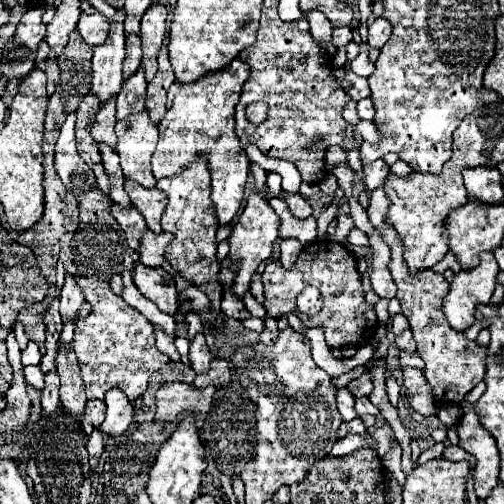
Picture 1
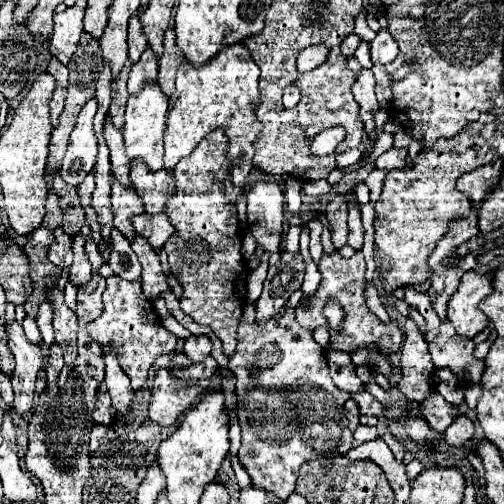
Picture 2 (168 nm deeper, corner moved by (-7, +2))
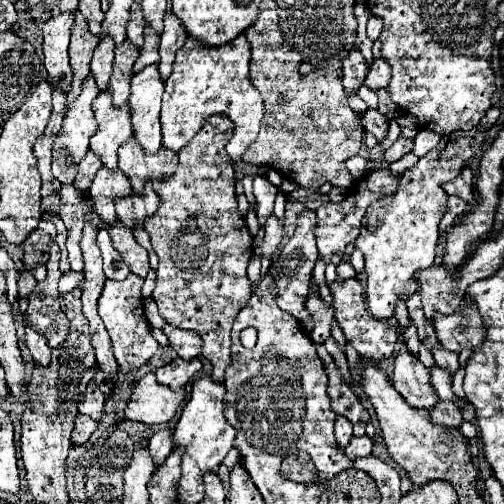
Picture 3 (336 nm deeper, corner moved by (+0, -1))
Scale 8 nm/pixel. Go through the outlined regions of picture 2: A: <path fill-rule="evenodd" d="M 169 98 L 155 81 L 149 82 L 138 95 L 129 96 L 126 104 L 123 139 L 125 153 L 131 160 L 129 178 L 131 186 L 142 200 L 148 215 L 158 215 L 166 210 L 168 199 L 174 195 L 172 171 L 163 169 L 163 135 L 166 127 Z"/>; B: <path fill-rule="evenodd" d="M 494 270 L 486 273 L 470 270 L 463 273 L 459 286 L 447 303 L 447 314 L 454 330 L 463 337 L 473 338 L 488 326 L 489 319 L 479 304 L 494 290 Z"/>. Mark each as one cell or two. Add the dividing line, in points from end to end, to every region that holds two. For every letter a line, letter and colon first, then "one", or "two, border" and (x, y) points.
A: two, border (131, 160), (140, 159), (153, 171), (162, 168)
B: one

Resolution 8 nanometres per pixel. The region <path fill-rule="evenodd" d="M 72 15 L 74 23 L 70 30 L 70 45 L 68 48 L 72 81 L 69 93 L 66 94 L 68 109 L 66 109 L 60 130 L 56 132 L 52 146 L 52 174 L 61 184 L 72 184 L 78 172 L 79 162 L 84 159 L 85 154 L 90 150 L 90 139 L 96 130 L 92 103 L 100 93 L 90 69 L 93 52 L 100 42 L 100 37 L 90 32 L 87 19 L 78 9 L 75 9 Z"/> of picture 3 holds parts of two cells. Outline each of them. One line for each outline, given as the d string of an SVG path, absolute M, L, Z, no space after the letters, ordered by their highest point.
M75 9L72 15L74 23L70 30L68 48L72 81L69 93L66 94L67 104L71 104L71 101L79 96L85 77L91 73L90 65L94 49L100 42L100 37L90 32L87 19L78 9Z
M89 73L89 76L85 77L85 81L83 81L82 89L77 99L68 104L61 128L56 132L55 141L52 146L52 174L61 184L72 184L78 172L79 162L81 162L81 159L84 159L85 154L90 150L90 139L96 130L92 103L96 96L98 96L98 93L100 91L95 77L92 76L92 73Z

